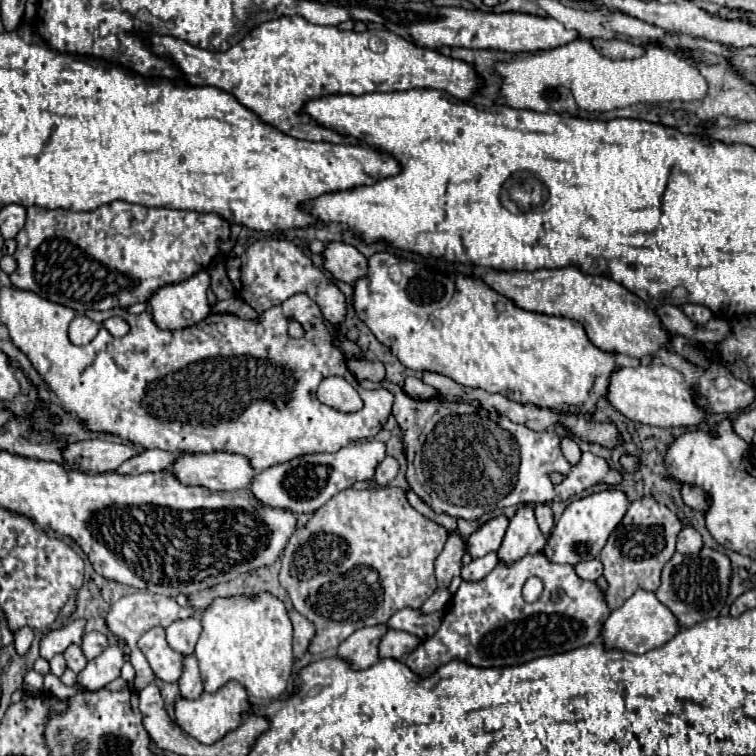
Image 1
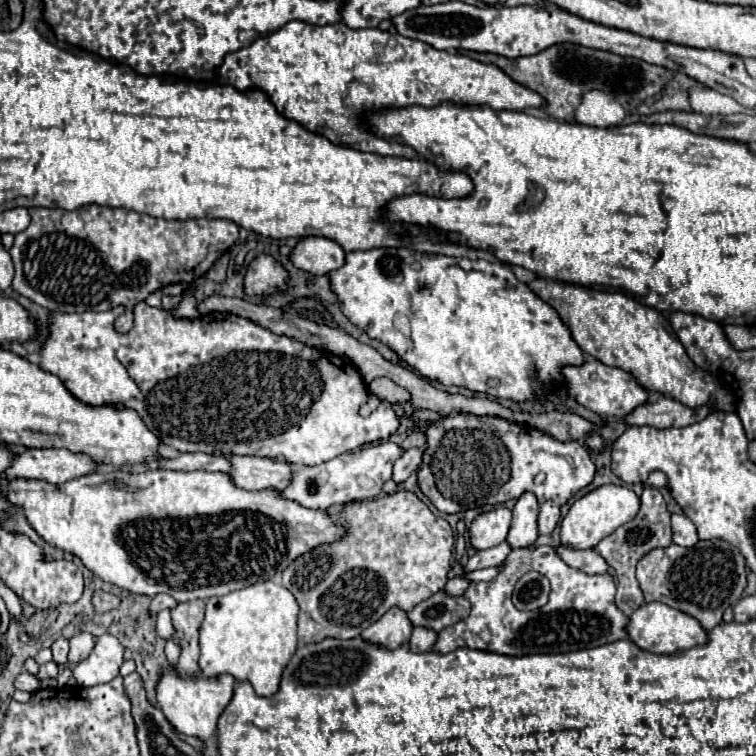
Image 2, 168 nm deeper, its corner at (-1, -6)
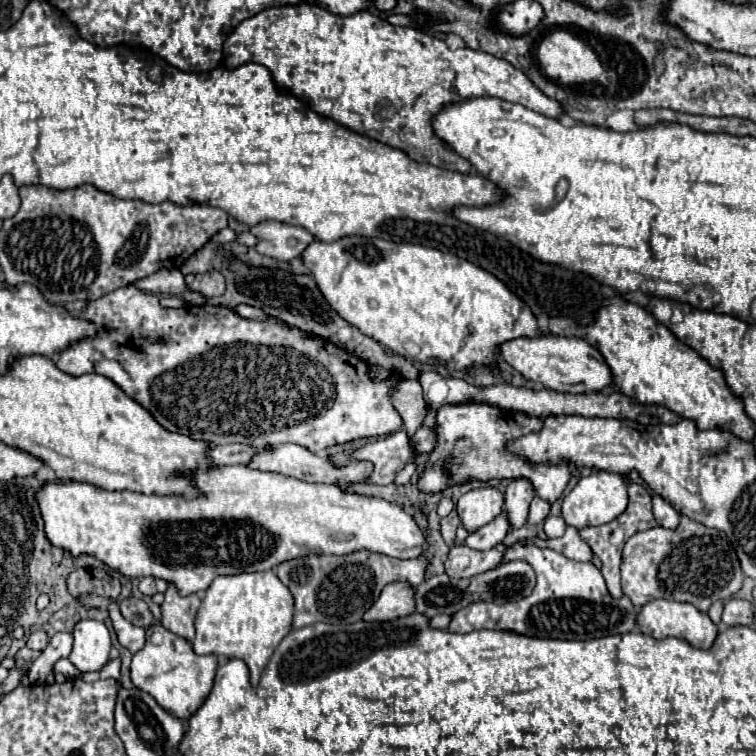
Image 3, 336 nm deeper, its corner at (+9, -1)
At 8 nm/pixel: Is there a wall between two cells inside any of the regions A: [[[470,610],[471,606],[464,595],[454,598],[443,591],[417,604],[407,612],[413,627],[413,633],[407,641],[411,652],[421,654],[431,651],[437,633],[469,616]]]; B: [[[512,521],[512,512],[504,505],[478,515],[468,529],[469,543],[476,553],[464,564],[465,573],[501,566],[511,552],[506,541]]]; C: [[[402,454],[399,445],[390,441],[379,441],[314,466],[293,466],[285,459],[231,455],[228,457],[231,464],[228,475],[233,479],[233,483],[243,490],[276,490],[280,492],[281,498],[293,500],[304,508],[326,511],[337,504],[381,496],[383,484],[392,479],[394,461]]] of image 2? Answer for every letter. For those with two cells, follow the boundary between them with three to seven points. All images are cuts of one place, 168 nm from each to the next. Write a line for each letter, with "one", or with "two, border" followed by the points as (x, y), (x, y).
A: two, border (413, 627), (418, 625), (429, 627), (437, 632)
B: two, border (505, 541), (491, 547), (477, 551)
C: two, border (294, 466), (288, 484), (283, 490), (279, 491)

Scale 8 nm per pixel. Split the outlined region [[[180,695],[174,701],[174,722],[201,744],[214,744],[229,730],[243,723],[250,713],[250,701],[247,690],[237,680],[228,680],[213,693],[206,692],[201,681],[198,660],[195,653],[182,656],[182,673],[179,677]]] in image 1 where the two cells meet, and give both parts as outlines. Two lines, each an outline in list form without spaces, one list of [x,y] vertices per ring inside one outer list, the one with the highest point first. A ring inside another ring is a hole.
[[[195,653],[182,656],[182,673],[179,677],[178,688],[180,696],[188,697],[189,700],[198,698],[204,690]]]
[[[228,680],[213,693],[201,692],[198,698],[189,700],[188,697],[178,696],[174,701],[174,722],[201,744],[214,744],[229,730],[234,730],[243,723],[244,717],[250,713],[250,695],[237,680]]]

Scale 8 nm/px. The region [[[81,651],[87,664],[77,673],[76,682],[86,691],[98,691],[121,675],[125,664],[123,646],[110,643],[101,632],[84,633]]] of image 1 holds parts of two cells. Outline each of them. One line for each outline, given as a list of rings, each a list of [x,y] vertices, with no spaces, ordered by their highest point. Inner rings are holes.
[[[87,632],[84,633],[80,648],[83,651],[83,655],[87,658],[87,661],[93,660],[94,657],[101,654],[102,649],[105,649],[106,645],[110,644],[107,637],[101,632]]]
[[[110,643],[77,673],[76,682],[86,691],[104,689],[104,686],[121,675],[125,661],[123,646]]]

